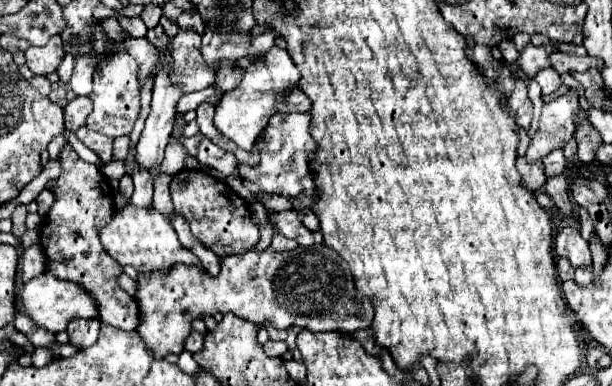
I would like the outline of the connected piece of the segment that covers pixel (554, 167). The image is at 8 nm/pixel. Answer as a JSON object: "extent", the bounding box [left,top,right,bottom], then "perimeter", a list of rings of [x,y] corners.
{"extent":[543,150,565,178],"perimeter":[[[555,150],[547,158],[543,158],[543,164],[545,164],[545,176],[547,178],[549,176],[559,176],[565,170],[565,156],[561,154],[561,150]]]}

